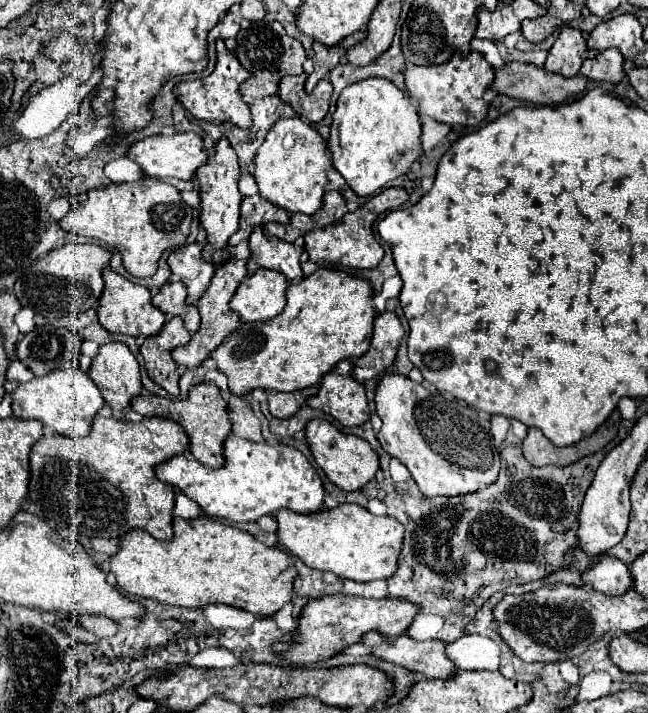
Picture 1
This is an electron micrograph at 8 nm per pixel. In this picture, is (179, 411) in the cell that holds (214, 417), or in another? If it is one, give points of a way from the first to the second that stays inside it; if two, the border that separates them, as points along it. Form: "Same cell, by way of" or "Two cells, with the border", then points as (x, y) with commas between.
Same cell, by way of (197, 410)

